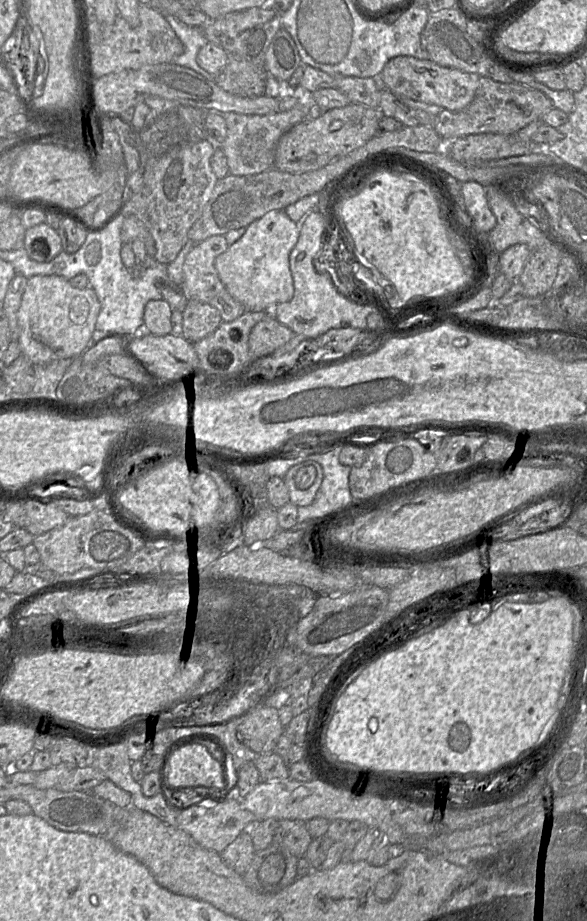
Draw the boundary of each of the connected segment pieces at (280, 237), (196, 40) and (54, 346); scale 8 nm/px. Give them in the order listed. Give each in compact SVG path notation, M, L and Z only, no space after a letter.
M284 210L269 211L246 227L244 235L215 259L220 280L247 311L271 311L275 305L292 299L294 284L289 256L306 216L295 223Z
M165 15L165 17L176 36L184 45L184 52L170 63L190 68L206 79L214 81L215 76L201 68L196 61L198 51L208 43L202 30L182 23L175 15Z
M35 275L28 279L18 311L22 354L34 363L79 357L95 331L100 302L92 287L78 289L57 275Z

